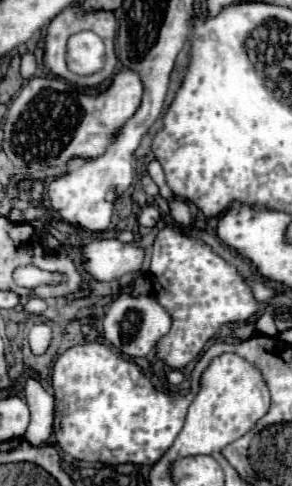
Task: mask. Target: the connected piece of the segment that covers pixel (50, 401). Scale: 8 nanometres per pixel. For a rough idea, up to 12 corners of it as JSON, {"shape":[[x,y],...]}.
{"shape":[[40,381],[24,385],[30,407],[26,441],[44,445],[52,435],[55,402]]}

